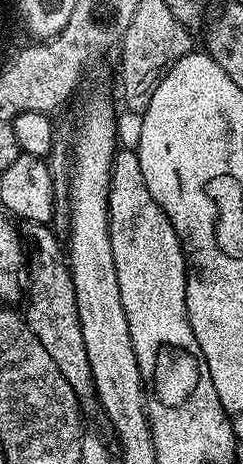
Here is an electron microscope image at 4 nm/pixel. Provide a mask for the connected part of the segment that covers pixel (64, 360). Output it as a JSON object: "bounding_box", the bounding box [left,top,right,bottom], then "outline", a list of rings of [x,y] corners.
{"bounding_box":[23,223,98,416],"outline":[[[31,223],[27,227],[33,238],[33,251],[31,247],[27,255],[27,298],[23,303],[23,318],[31,333],[39,337],[39,345],[47,349],[51,361],[59,365],[59,373],[67,377],[67,385],[71,385],[82,412],[86,416],[98,414],[97,390],[91,377],[91,365],[87,365],[87,345],[83,345],[83,333],[79,329],[75,285],[71,281],[67,251],[51,228],[49,223]]]}

